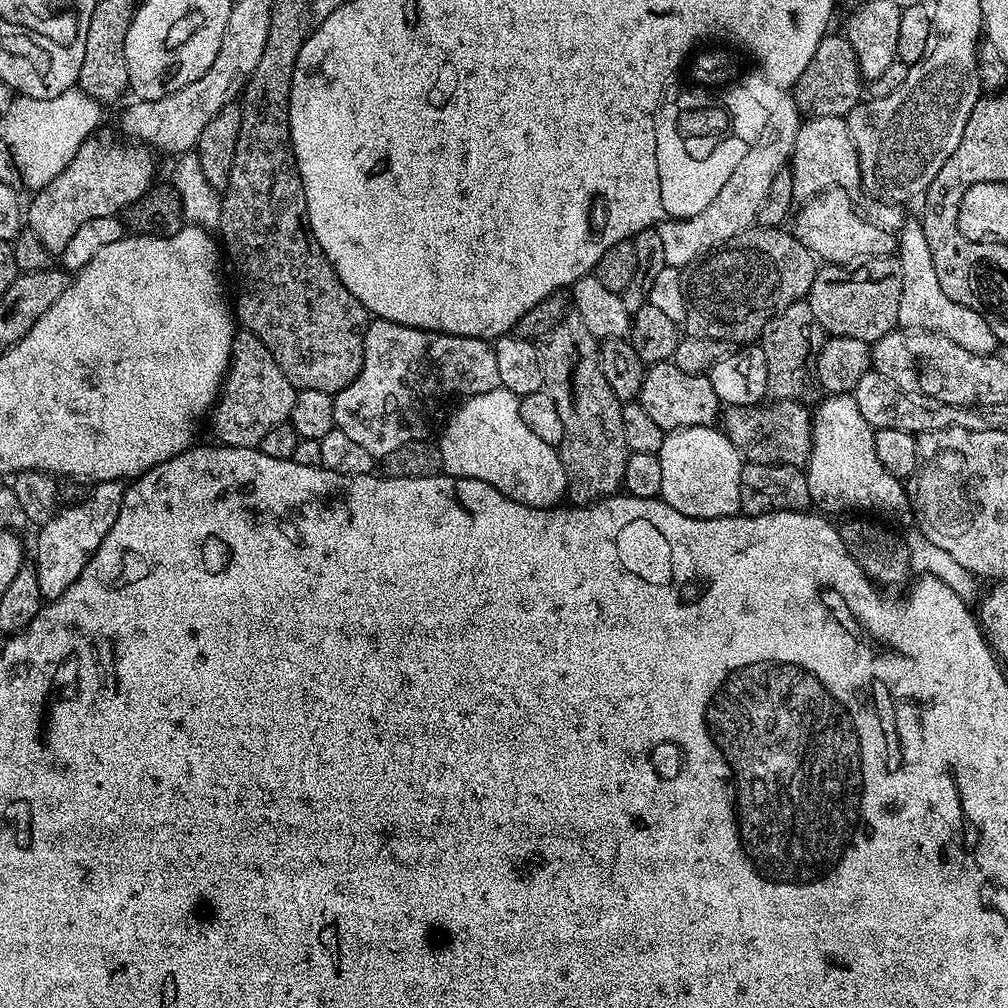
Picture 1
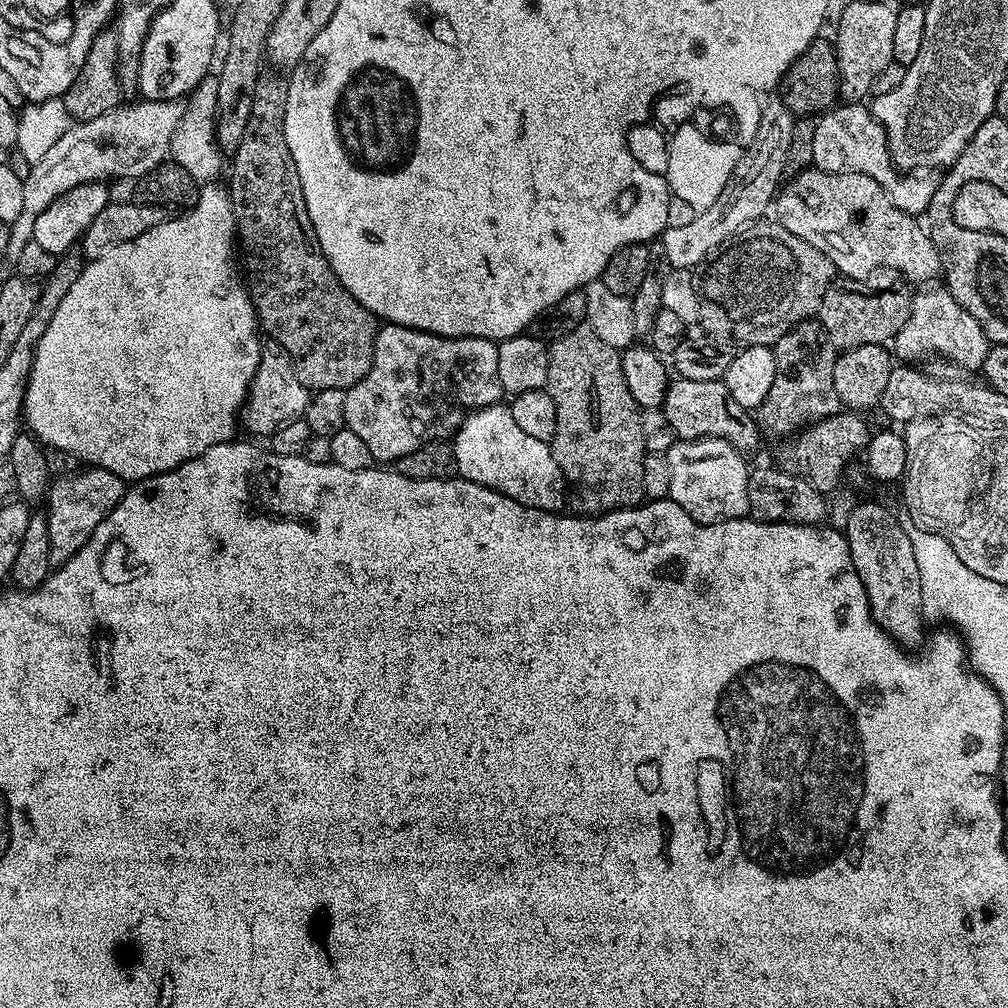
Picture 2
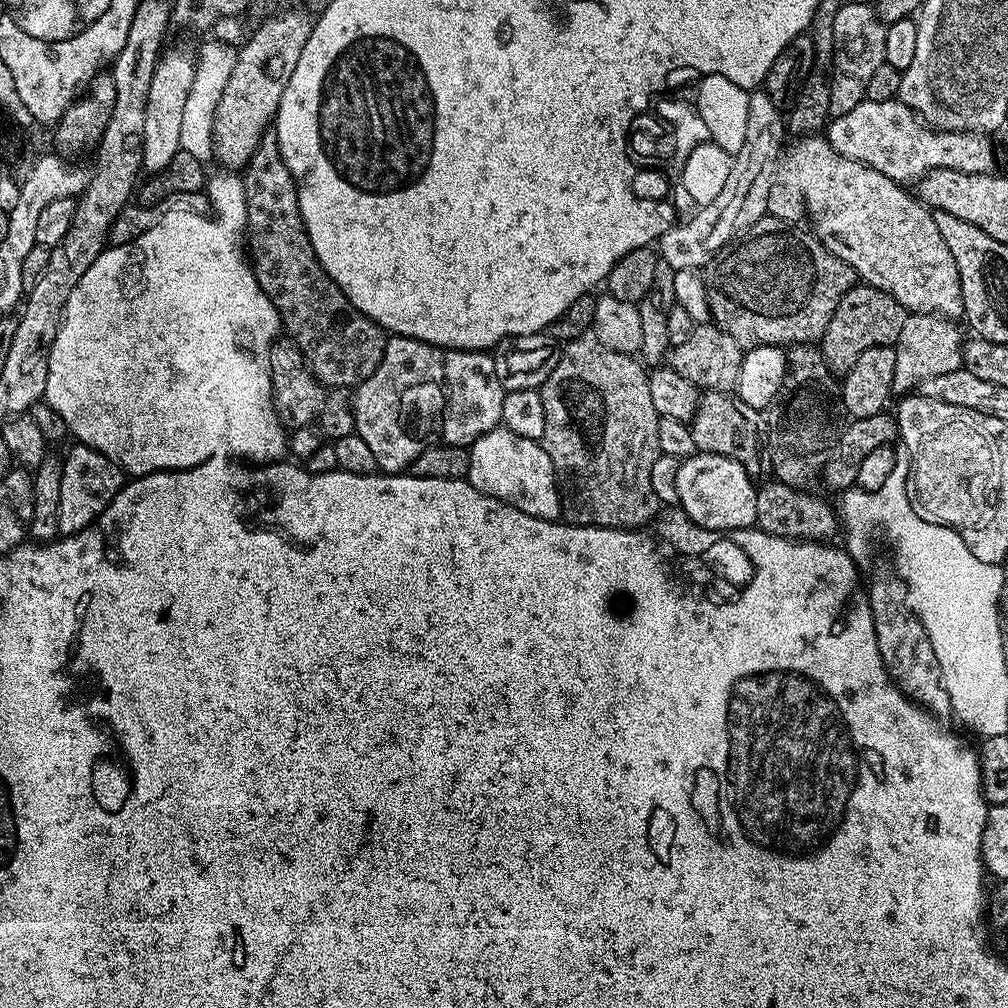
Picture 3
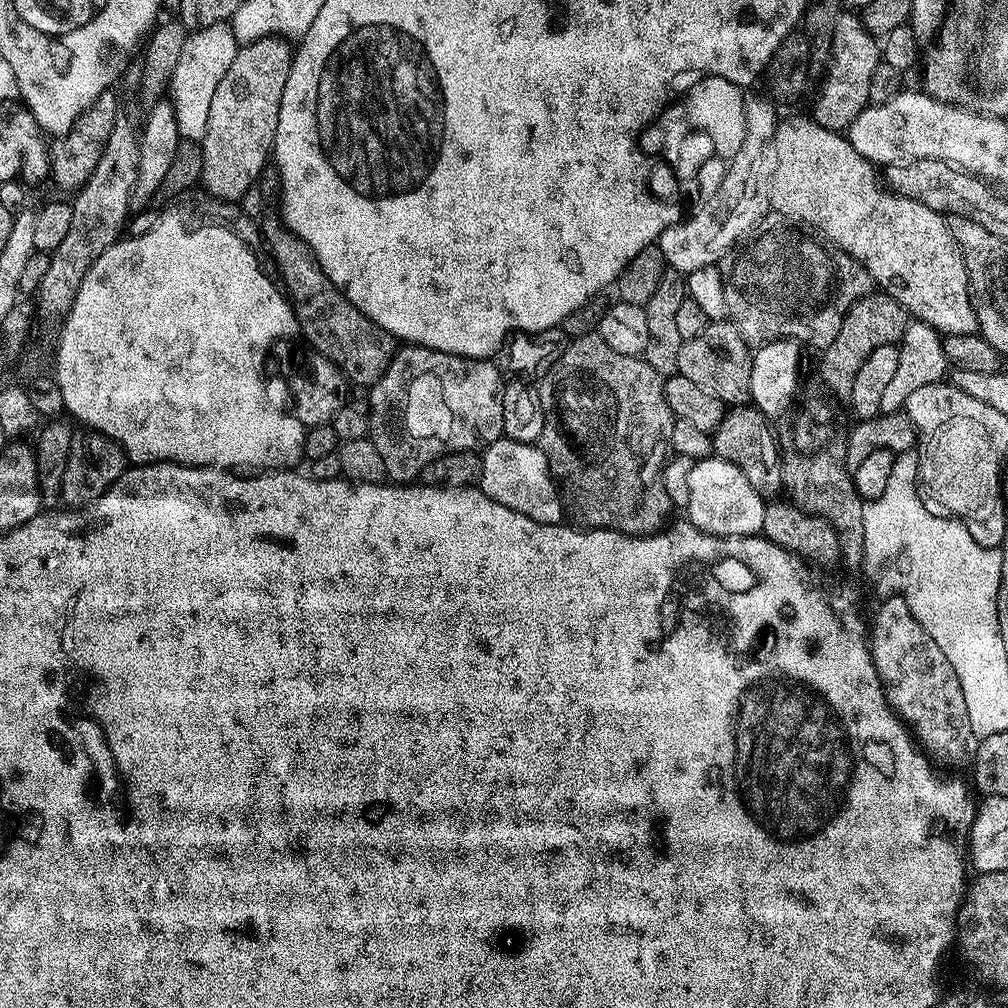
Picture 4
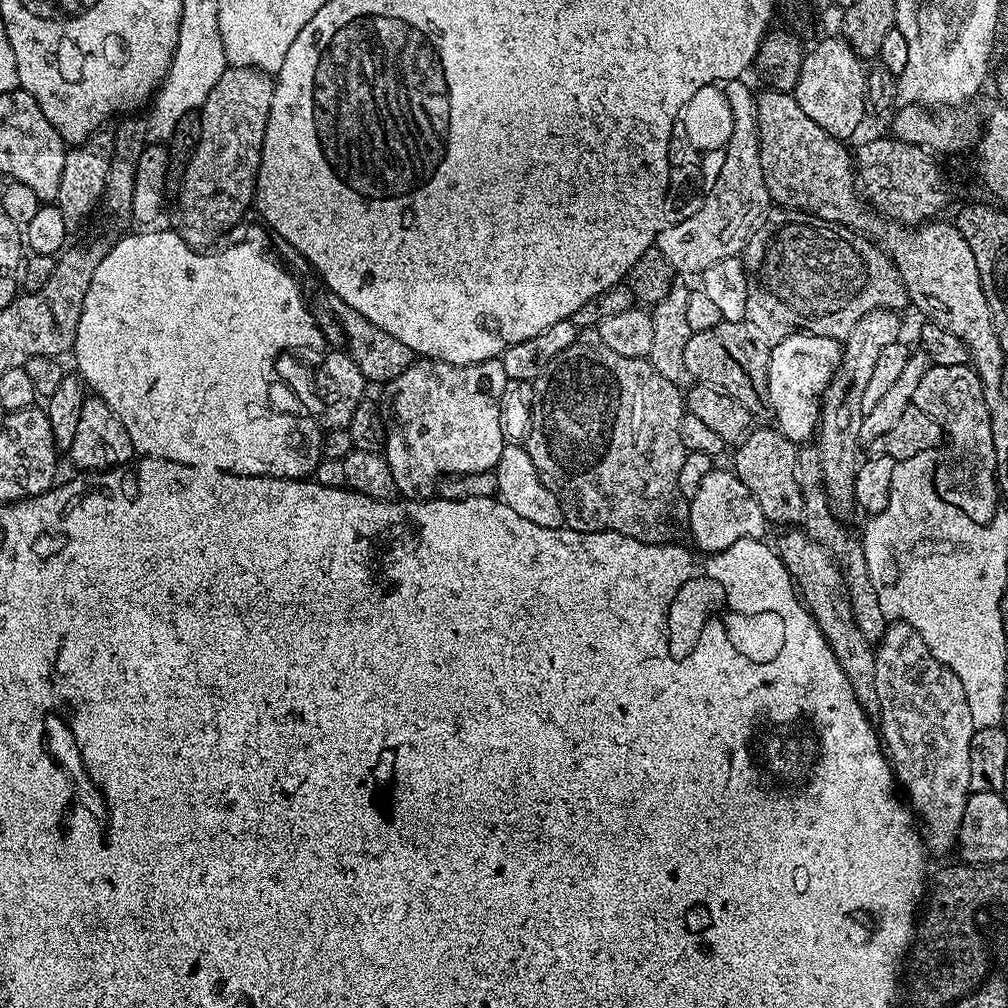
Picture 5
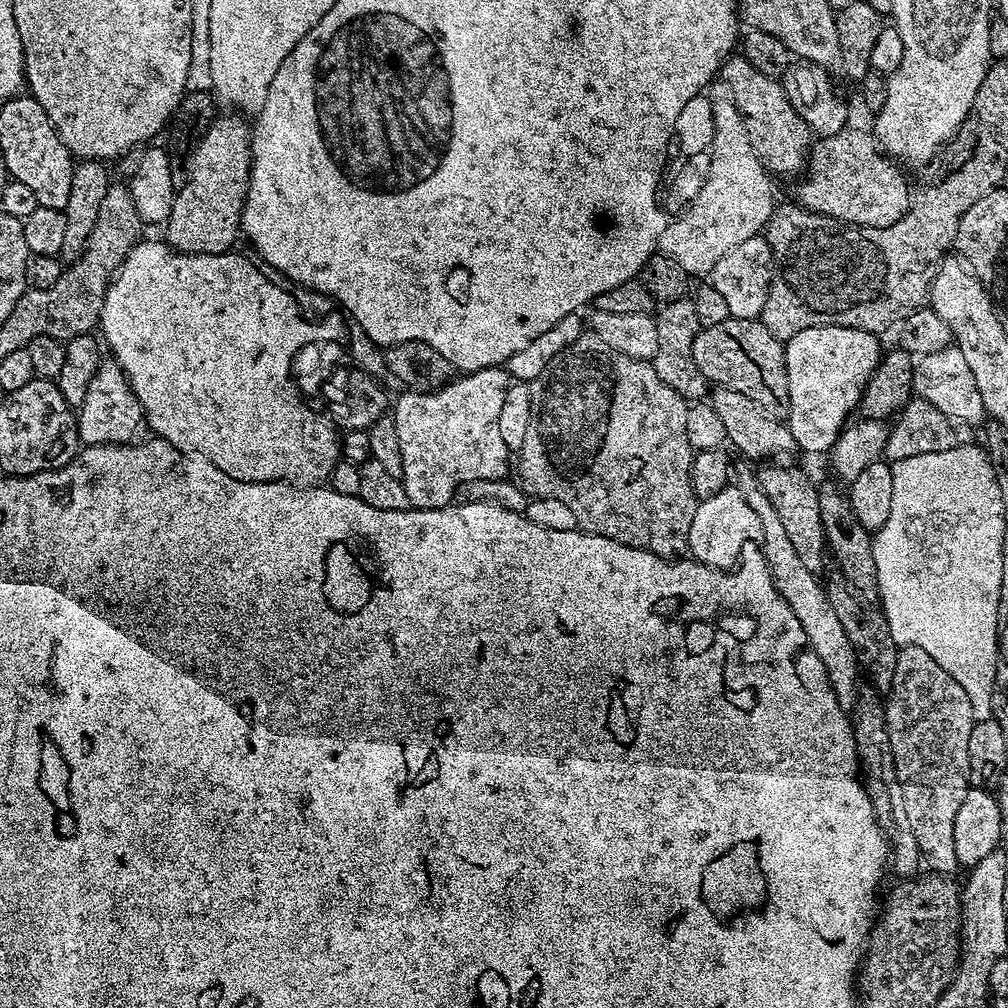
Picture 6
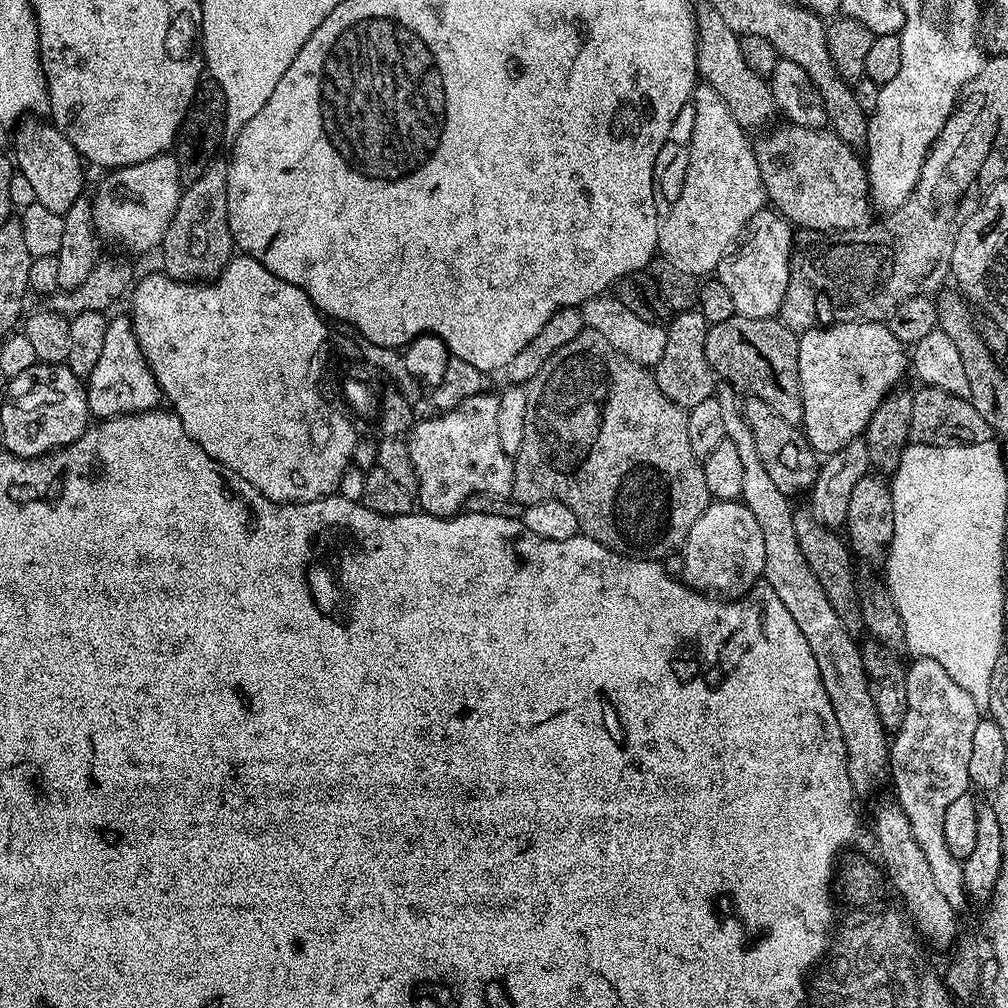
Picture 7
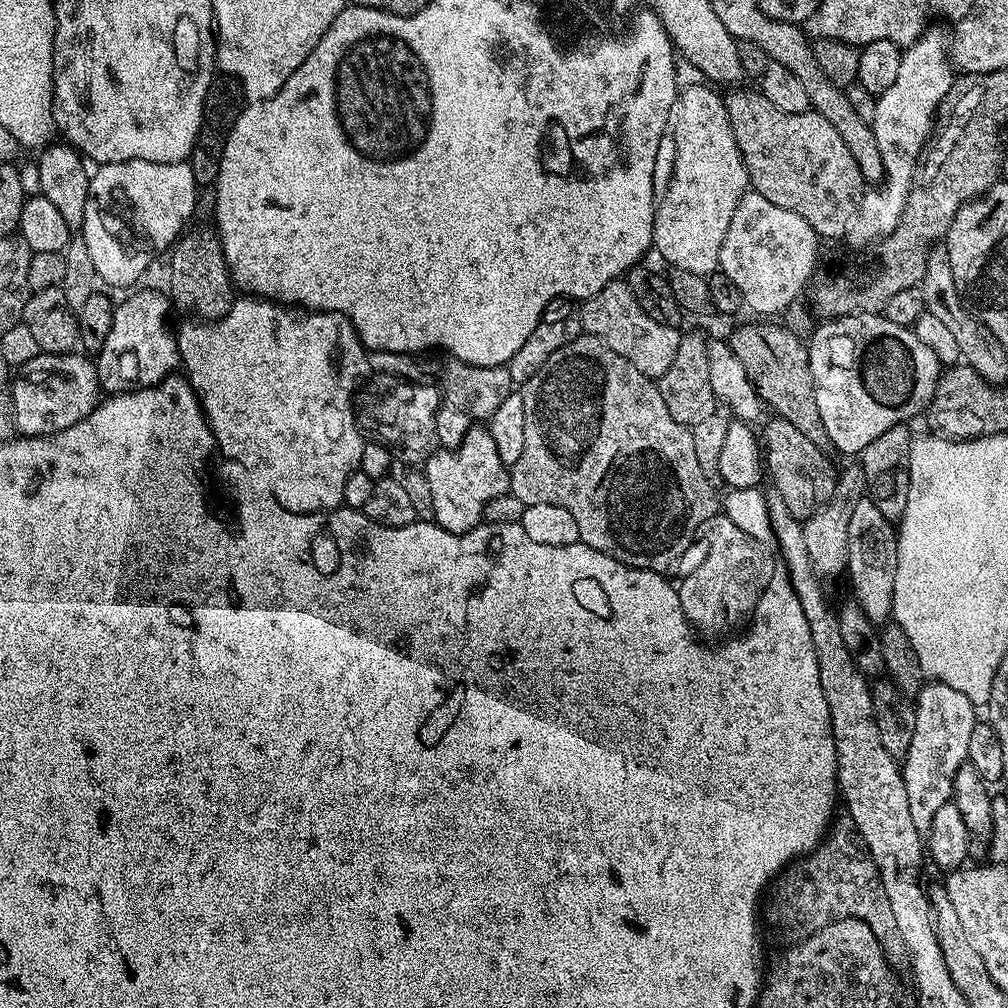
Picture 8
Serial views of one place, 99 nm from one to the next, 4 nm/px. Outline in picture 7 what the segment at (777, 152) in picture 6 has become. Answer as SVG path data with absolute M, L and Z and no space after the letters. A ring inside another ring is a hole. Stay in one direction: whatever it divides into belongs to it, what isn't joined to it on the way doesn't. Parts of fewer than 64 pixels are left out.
M704 2L704 5L697 7L694 12L696 18L696 71L703 83L709 84L730 106L730 114L742 125L745 130L752 128L763 129L773 123L772 116L777 115L776 103L772 97L771 83L765 77L754 74L746 61L742 59L742 46L740 36L734 30L722 22L722 14L712 8L711 3Z

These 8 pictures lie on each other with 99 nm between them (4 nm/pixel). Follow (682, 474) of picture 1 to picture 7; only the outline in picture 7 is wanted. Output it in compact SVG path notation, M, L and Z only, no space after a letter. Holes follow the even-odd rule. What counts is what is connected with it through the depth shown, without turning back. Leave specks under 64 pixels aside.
M739 499L718 500L709 503L707 510L690 526L690 534L682 549L684 573L682 579L690 588L705 594L727 594L739 598L748 592L763 577L766 566L766 542L762 542L762 530L754 514Z

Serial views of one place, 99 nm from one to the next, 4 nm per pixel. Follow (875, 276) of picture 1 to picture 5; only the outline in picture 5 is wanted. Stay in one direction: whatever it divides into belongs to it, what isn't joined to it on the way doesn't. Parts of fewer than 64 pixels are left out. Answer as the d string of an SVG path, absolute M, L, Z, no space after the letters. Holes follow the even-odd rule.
M890 308L870 310L848 331L842 341L838 366L832 371L830 382L820 398L820 422L814 444L820 449L822 482L828 501L832 503L833 512L841 518L847 518L851 512L857 511L854 478L858 467L856 454L858 446L861 447L862 444L862 418L865 414L862 410L862 390L866 390L870 373L874 370L874 362L878 362L882 350L901 339L900 316L899 311Z

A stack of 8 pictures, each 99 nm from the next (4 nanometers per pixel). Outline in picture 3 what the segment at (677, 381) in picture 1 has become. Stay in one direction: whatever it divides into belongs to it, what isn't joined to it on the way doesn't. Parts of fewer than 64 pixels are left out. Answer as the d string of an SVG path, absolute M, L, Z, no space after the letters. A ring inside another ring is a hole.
M705 391L700 397L696 414L690 421L694 446L697 452L717 452L733 456L748 471L749 476L759 477L762 464L762 412L754 406L746 406L732 392Z

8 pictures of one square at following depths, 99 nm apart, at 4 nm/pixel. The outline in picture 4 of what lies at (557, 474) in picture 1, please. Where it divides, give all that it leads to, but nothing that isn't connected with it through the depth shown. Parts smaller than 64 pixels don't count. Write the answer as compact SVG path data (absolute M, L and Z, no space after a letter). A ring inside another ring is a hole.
M507 438L491 441L482 452L478 487L494 502L502 502L502 506L510 506L510 510L518 510L518 514L526 514L526 518L534 518L534 522L559 524L565 519L564 503L556 491L546 454L535 443L523 444Z

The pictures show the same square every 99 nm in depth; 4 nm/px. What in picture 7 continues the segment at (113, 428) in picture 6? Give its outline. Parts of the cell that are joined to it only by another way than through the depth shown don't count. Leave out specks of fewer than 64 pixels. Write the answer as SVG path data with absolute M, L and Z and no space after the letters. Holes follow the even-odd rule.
M127 315L112 316L108 321L106 339L102 345L102 355L98 357L98 363L94 370L86 377L88 390L88 411L93 417L100 420L108 420L111 416L129 416L132 412L151 412L161 403L162 393L156 384L154 374L148 365L148 359L142 354L138 338L132 329L132 321Z

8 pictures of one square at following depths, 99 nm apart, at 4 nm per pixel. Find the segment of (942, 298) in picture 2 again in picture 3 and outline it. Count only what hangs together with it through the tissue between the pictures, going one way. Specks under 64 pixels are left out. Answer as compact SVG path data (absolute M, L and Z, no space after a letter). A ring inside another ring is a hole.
M912 314L902 326L896 343L896 361L894 362L894 382L892 391L896 394L908 394L919 389L926 378L938 378L938 374L950 374L964 367L964 340L951 319L931 314Z

